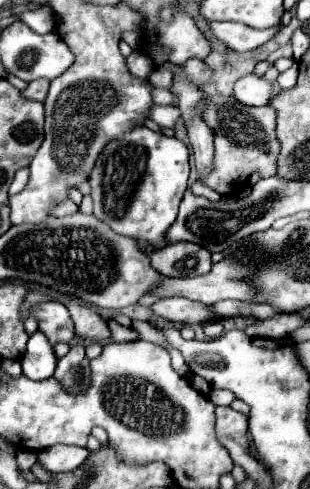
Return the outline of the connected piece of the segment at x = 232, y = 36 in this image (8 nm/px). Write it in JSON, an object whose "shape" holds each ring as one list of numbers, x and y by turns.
{"shape":[[208,22,208,28,214,34,214,38,220,40,232,52,256,50,278,32,278,28,268,28,268,30,246,28,240,22]]}

